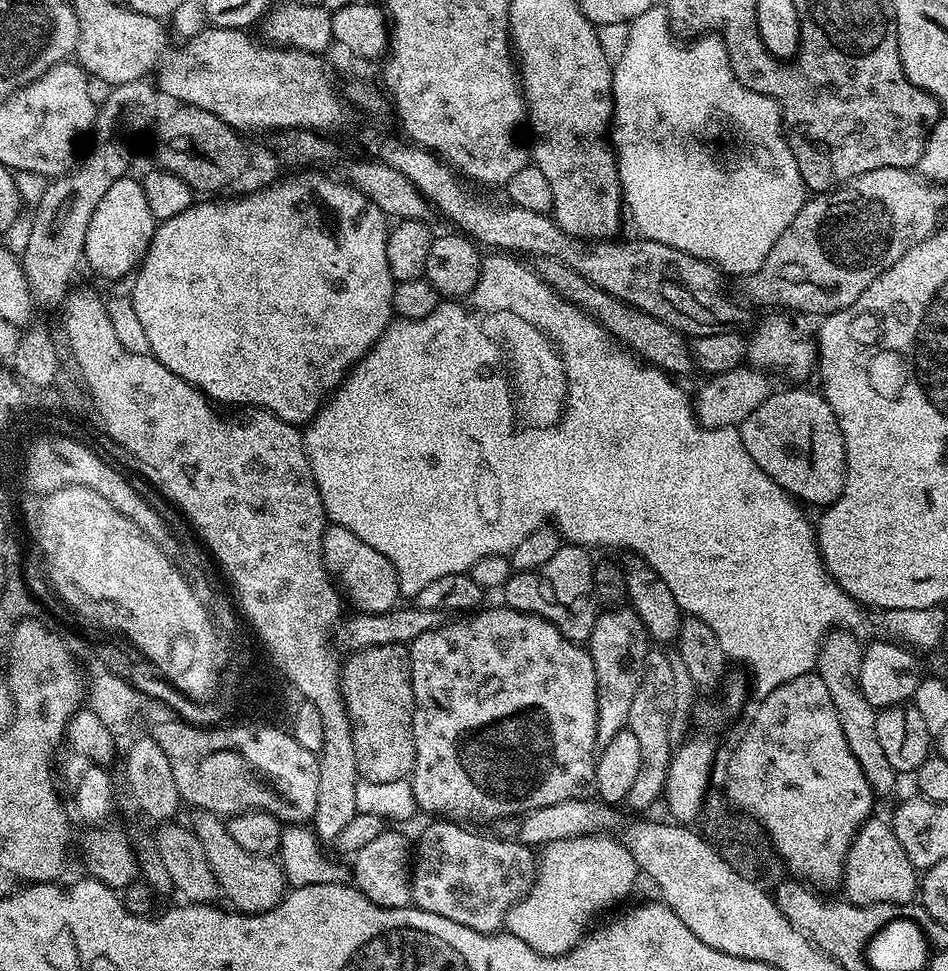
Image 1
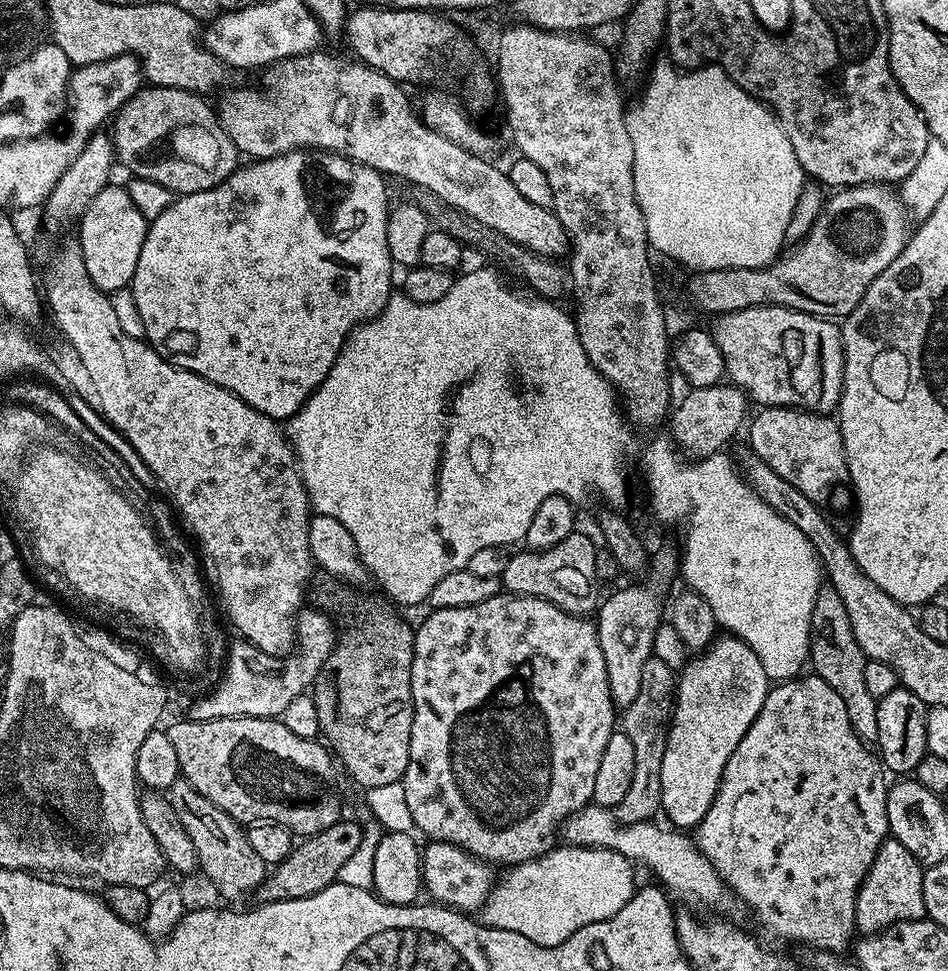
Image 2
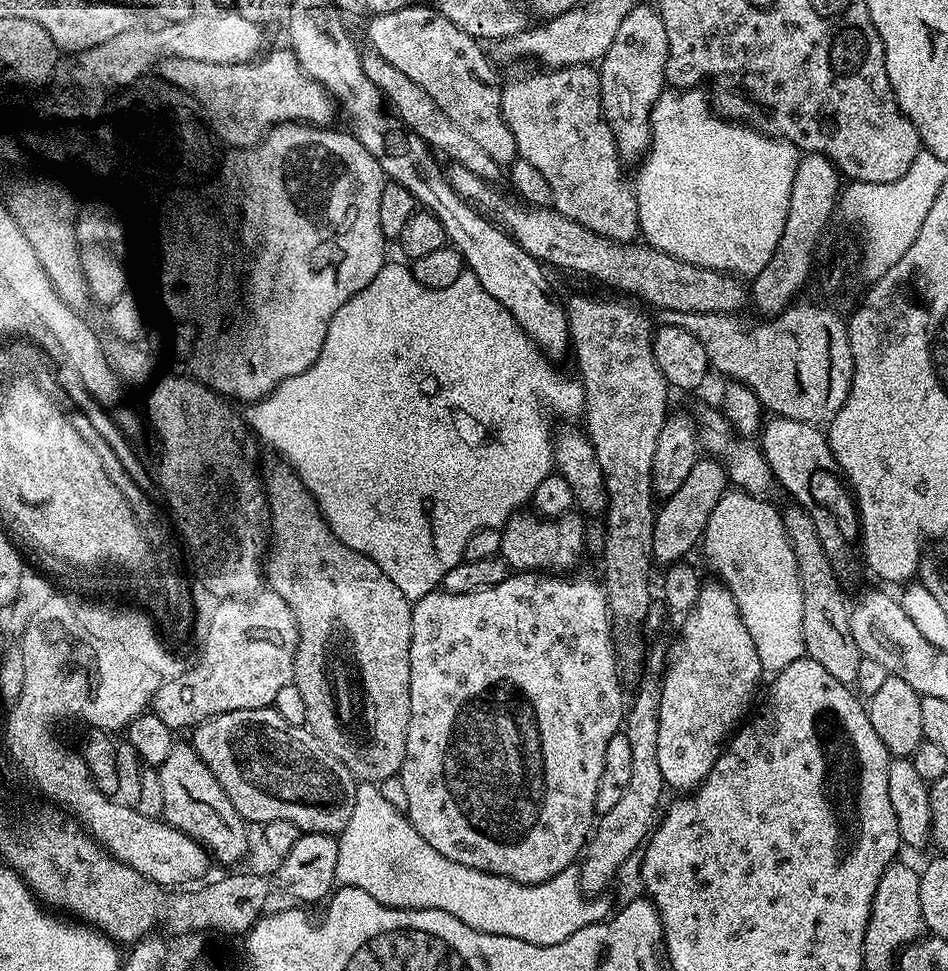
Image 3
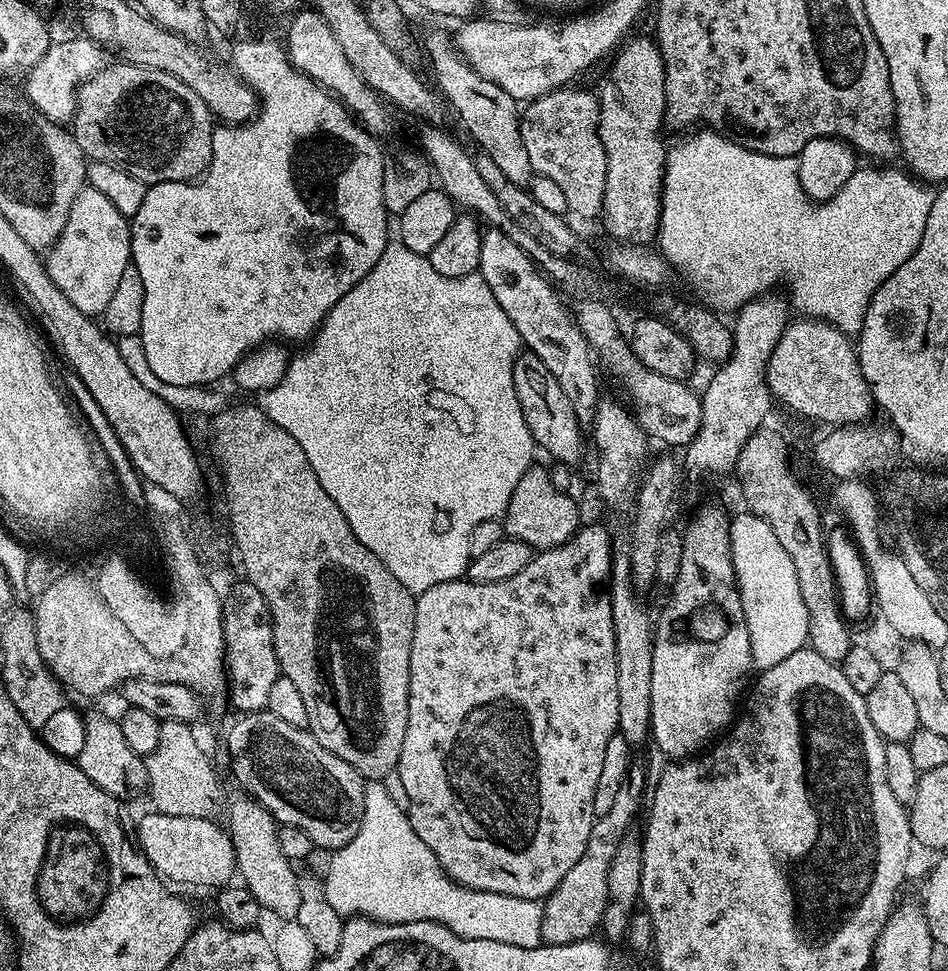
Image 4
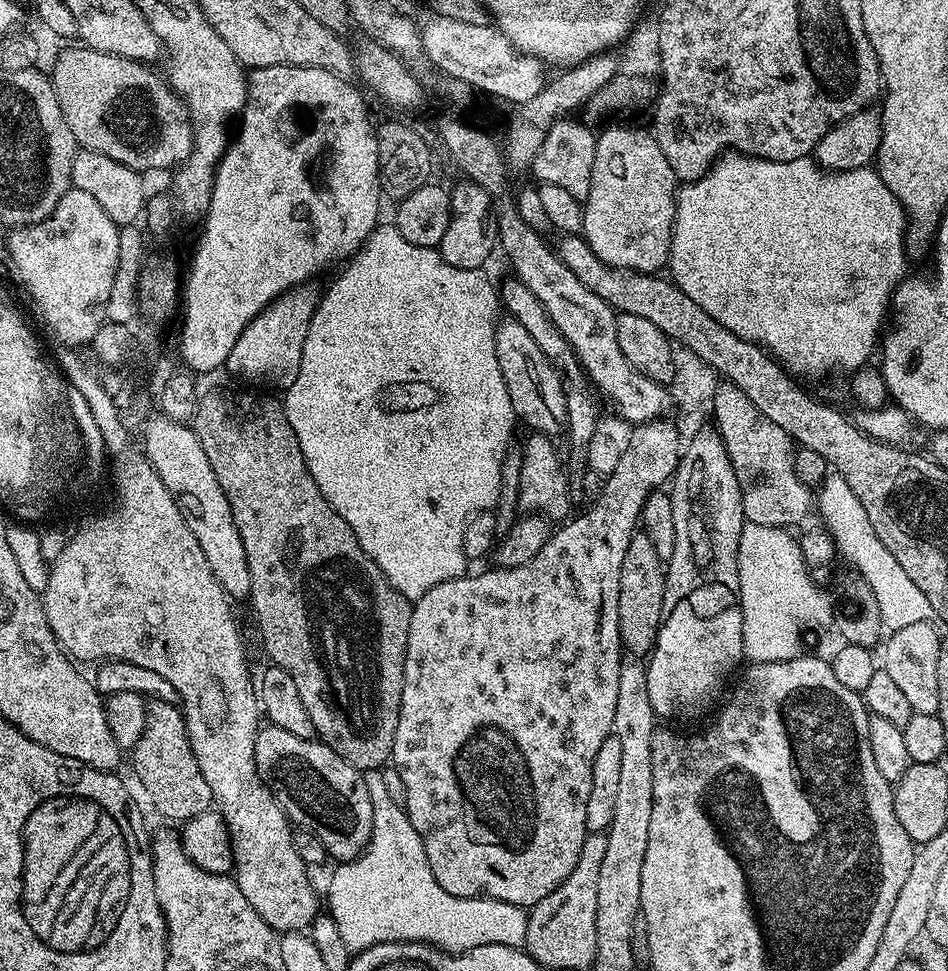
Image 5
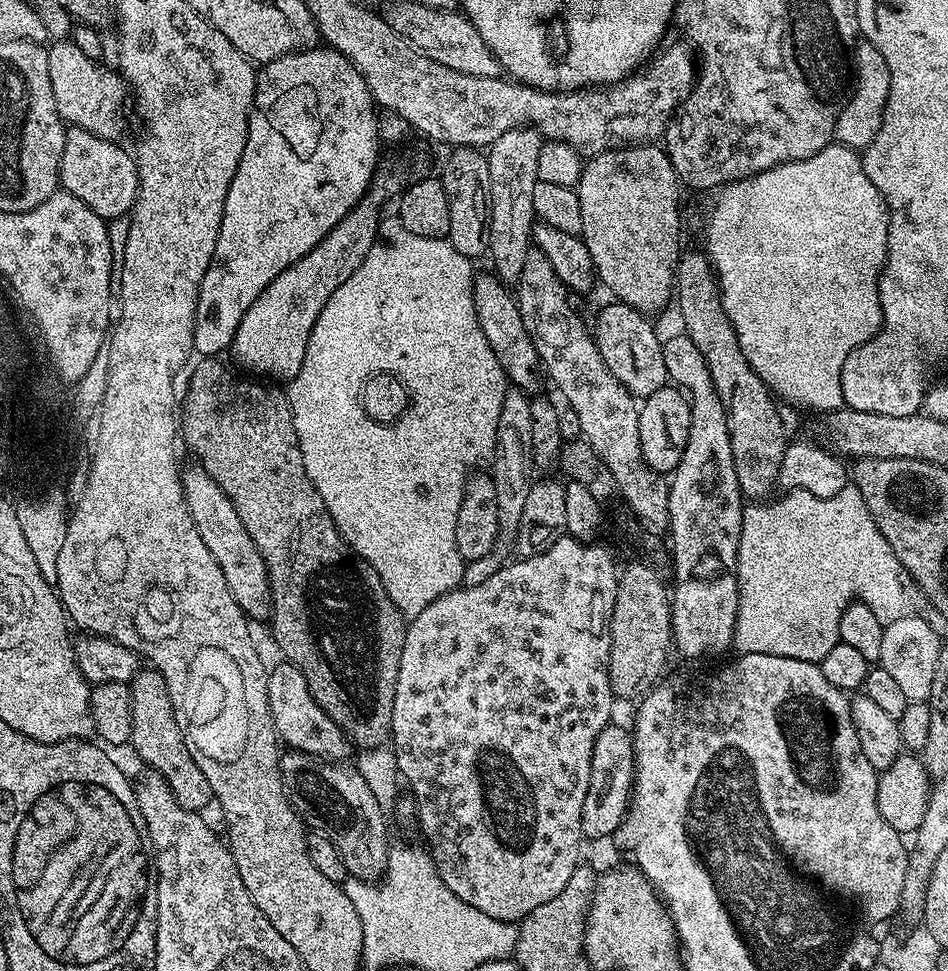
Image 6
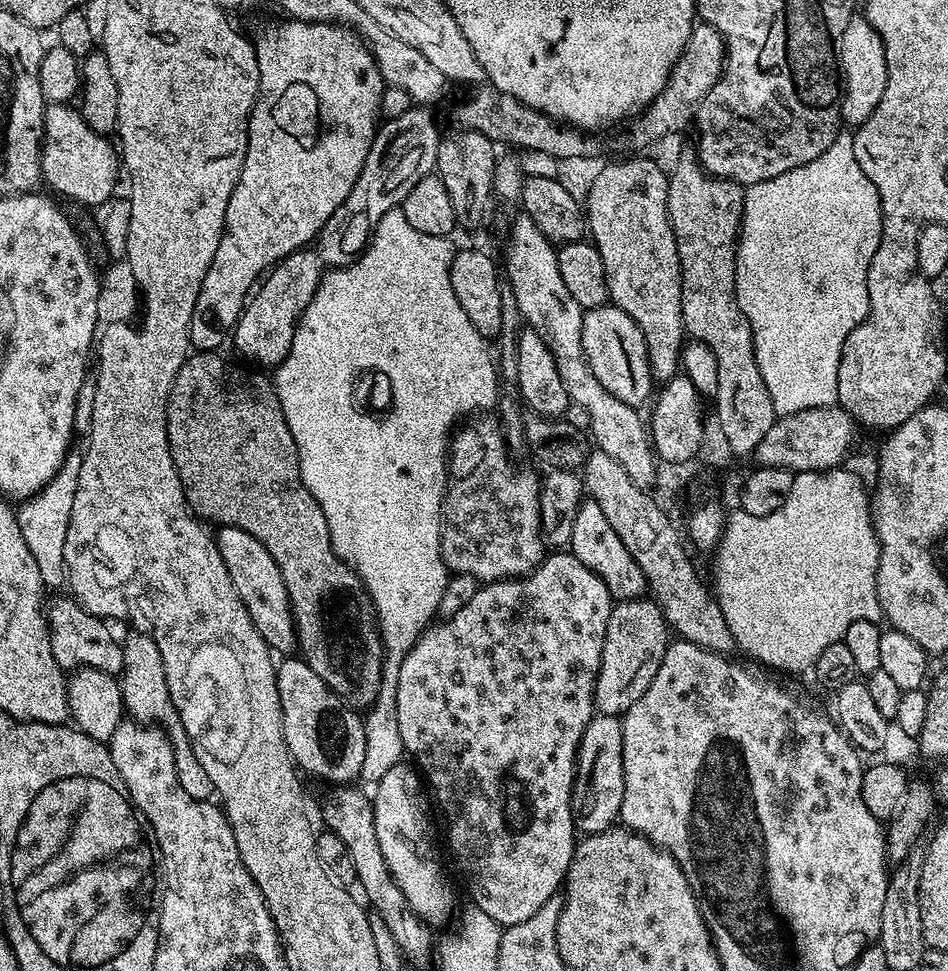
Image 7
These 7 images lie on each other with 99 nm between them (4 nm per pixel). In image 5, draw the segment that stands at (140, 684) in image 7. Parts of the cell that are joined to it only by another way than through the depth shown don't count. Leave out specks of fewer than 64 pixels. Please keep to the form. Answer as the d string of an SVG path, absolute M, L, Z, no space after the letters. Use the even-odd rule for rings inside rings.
M155 698L147 701L146 730L131 749L132 768L148 795L148 800L168 820L185 822L194 819L213 807L209 786L198 768L198 761L191 749L184 713L175 703Z

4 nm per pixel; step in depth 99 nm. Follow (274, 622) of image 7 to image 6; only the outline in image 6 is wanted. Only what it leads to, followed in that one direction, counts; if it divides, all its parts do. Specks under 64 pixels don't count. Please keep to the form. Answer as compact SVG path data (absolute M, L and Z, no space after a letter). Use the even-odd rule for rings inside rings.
M192 462L189 468L183 469L180 481L190 518L194 518L194 526L198 534L202 534L202 542L206 542L218 566L222 566L222 578L226 578L226 586L230 586L230 594L234 594L234 602L238 602L249 621L267 621L272 615L272 587L268 581L266 562L262 562L262 554L258 546L254 546L254 538L246 534L246 526L242 526L242 518L238 518L234 502L230 502L222 486L218 486L218 482L214 482L214 478L210 478L198 462Z

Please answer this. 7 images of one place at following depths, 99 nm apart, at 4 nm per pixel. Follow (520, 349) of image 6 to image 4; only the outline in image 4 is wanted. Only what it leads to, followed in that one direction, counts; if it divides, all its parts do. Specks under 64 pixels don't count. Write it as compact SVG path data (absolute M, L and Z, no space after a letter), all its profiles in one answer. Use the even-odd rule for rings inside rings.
M521 351L514 362L514 394L522 406L522 416L532 435L532 441L541 453L549 452L560 464L576 464L584 456L585 429L570 406L570 398L558 387L558 382L550 370L546 370L542 358L530 351Z

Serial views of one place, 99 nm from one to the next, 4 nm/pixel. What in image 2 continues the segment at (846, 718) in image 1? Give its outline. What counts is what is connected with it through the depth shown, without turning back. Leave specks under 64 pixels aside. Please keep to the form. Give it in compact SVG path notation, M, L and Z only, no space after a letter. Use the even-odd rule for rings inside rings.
M821 587L814 598L810 626L812 627L811 671L821 676L826 686L830 686L838 693L838 698L842 698L854 734L858 734L858 738L862 741L874 742L878 738L877 697L872 696L870 690L866 690L866 657L862 646L858 646L858 638L854 638L854 630L850 630L850 618L846 615L846 606L842 606L842 598L838 598L832 587Z

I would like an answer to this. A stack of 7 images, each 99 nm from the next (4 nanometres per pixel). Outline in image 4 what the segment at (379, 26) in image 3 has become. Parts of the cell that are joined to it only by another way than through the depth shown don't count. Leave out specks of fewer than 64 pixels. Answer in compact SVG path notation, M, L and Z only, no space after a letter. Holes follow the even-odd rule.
M430 33L424 40L424 48L432 59L432 76L436 79L434 84L439 95L451 111L452 108L456 111L461 126L476 139L483 155L490 157L502 169L502 174L510 178L510 182L521 186L531 185L534 173L530 166L530 154L526 154L526 142L522 138L522 116L517 100L506 94L502 86L494 86L494 82L482 78L482 74L473 70L456 51L453 41L449 37L447 40L442 33Z

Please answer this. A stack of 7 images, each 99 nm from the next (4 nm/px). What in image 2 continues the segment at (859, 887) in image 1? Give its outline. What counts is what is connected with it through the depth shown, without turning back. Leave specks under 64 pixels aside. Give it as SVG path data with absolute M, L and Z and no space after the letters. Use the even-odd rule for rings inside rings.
M891 838L882 842L874 854L874 862L865 874L856 895L856 926L861 933L881 932L892 924L903 920L922 920L926 916L926 902L922 898L924 868L902 846L902 842Z

